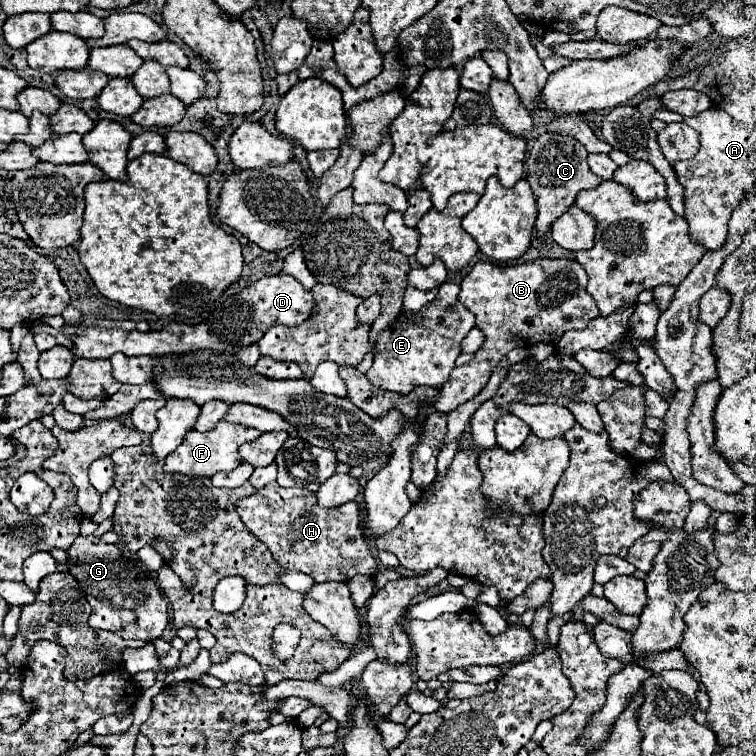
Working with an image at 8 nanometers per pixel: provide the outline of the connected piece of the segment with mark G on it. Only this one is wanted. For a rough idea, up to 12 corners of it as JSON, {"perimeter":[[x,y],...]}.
{"perimeter":[[76,537],[68,573],[88,625],[154,641],[168,603],[118,545]]}

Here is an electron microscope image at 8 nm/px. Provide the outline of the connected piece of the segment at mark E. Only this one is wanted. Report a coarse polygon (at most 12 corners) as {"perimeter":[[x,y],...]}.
{"perimeter":[[458,283],[378,333],[372,385],[440,387],[474,327]]}

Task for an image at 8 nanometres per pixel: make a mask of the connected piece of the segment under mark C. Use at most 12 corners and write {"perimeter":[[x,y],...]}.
{"perimeter":[[542,133],[526,157],[526,181],[538,205],[536,231],[602,179],[584,145]]}

